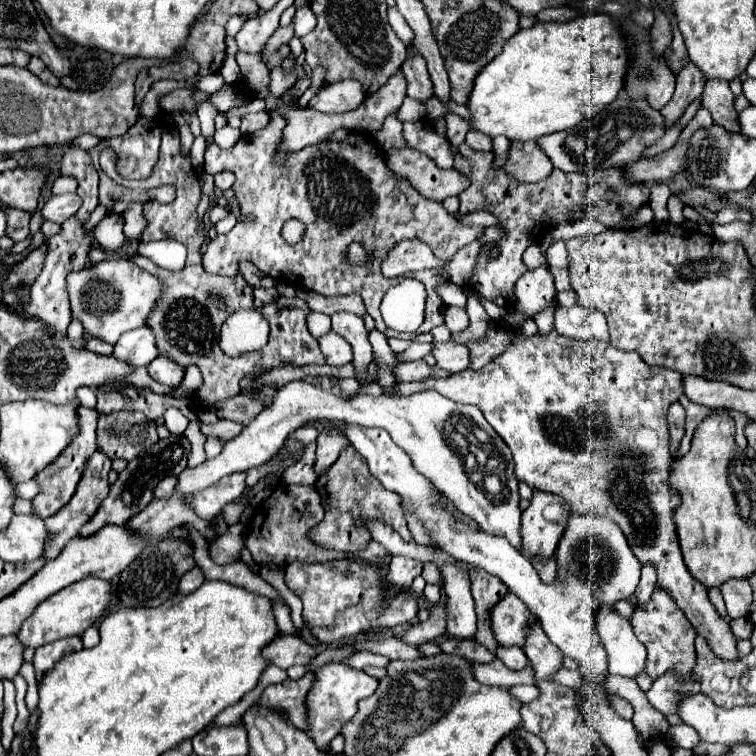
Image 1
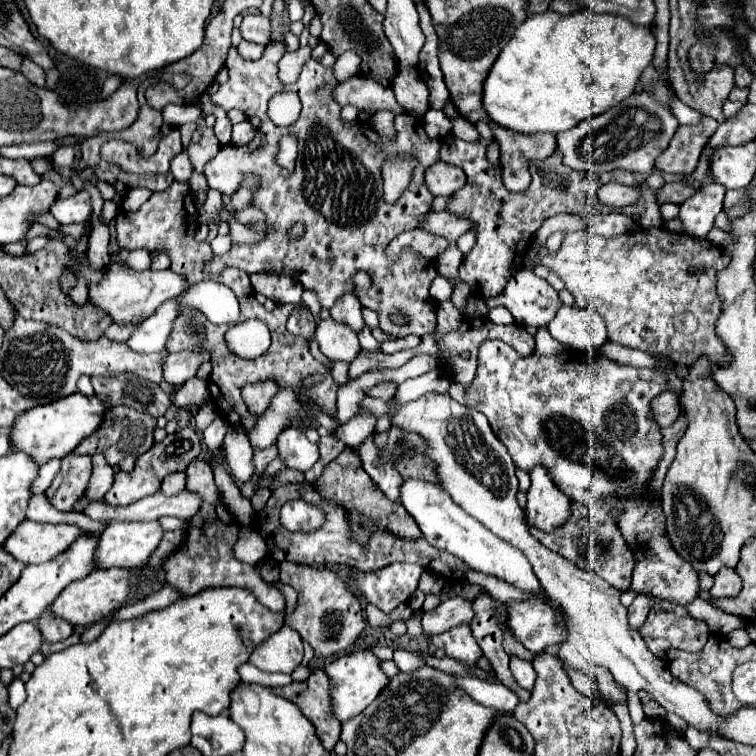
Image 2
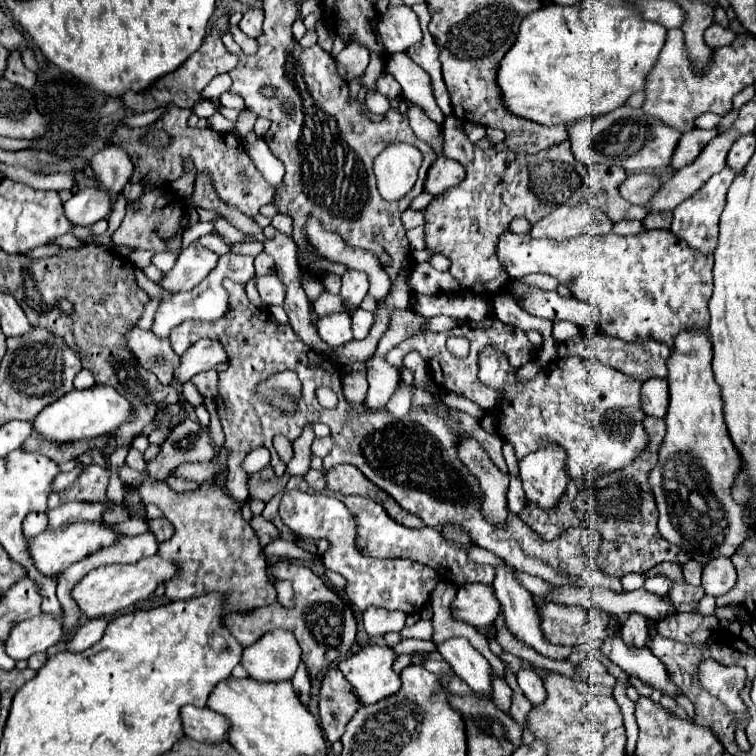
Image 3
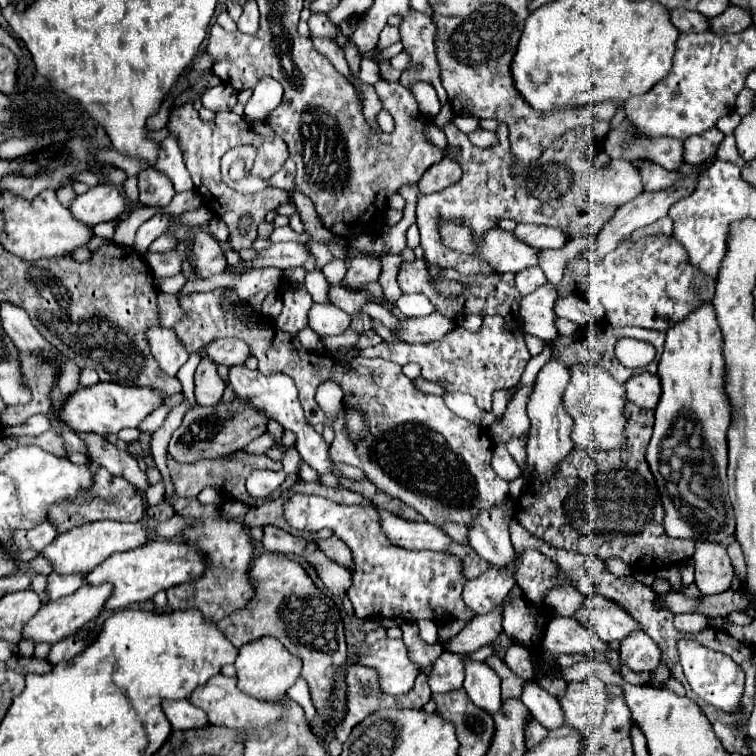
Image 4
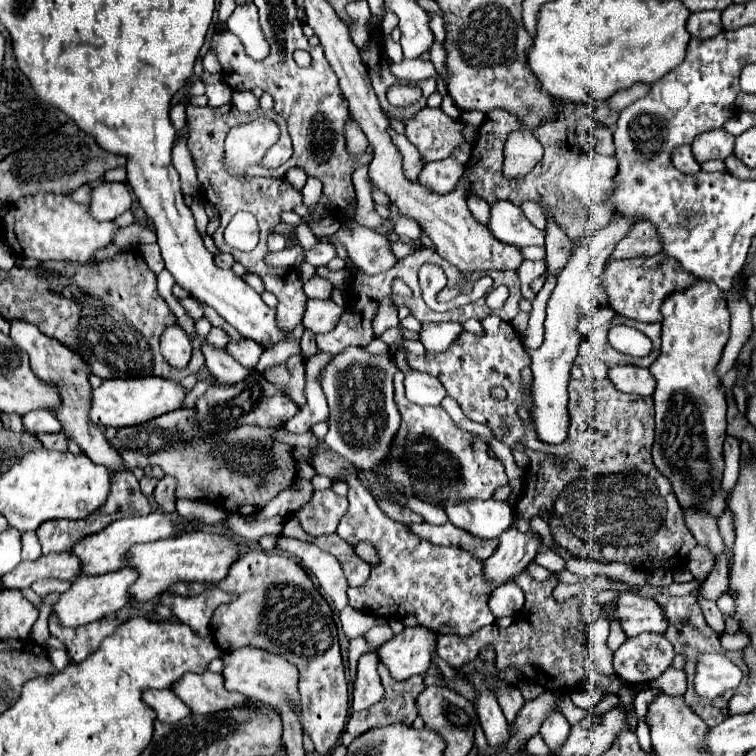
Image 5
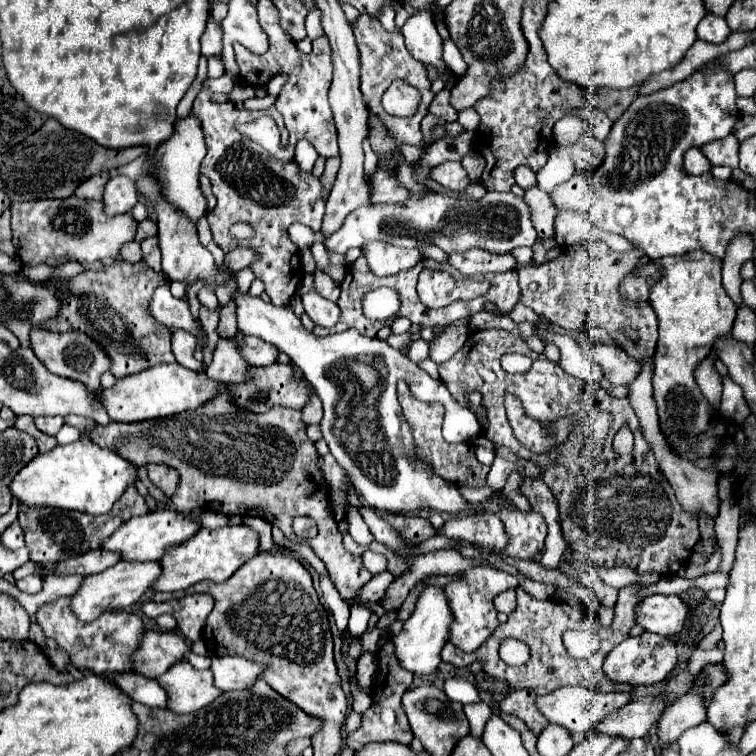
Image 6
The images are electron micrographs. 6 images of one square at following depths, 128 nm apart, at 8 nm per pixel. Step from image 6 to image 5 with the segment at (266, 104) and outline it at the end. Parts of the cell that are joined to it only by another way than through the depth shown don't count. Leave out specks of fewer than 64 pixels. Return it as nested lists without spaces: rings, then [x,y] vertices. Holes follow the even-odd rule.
[[[234,92],[232,102],[240,112],[254,112],[260,108],[260,102],[252,92]]]

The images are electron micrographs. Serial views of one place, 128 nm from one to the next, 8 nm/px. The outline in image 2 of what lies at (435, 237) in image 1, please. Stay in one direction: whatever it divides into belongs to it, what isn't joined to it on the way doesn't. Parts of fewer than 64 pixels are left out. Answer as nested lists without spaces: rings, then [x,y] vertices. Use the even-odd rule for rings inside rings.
[[[272,40],[266,46],[264,56],[258,62],[246,62],[238,54],[238,50],[232,46],[228,50],[228,58],[226,58],[226,68],[228,68],[230,80],[226,84],[222,84],[216,94],[212,94],[212,100],[216,104],[220,104],[224,110],[238,108],[238,110],[246,112],[246,116],[258,116],[262,120],[262,126],[258,128],[258,134],[254,136],[254,140],[250,144],[246,144],[246,148],[236,146],[236,144],[228,144],[226,148],[220,148],[220,152],[208,162],[204,174],[206,174],[208,186],[216,188],[218,192],[222,192],[226,196],[236,192],[236,186],[240,186],[240,176],[244,176],[248,172],[260,174],[262,180],[260,180],[260,188],[256,190],[254,206],[260,208],[266,214],[268,238],[264,242],[258,242],[258,244],[234,244],[228,254],[214,256],[214,260],[206,266],[206,272],[220,274],[226,266],[236,266],[236,268],[240,268],[248,274],[252,274],[252,272],[276,272],[276,274],[294,276],[304,288],[316,290],[318,300],[324,308],[332,308],[332,304],[344,292],[354,290],[358,294],[362,306],[380,314],[380,328],[384,332],[394,334],[394,336],[408,336],[408,334],[424,336],[426,332],[430,332],[436,326],[438,304],[432,302],[428,290],[430,290],[432,280],[438,276],[438,272],[436,272],[434,266],[426,266],[428,262],[422,260],[414,250],[406,248],[406,250],[400,252],[400,256],[390,258],[386,248],[394,240],[394,236],[398,236],[400,232],[414,230],[420,216],[430,210],[432,194],[428,192],[428,188],[424,188],[424,172],[434,162],[438,162],[440,142],[430,140],[428,134],[424,132],[422,122],[416,120],[410,114],[400,114],[400,116],[394,118],[396,138],[386,138],[372,128],[366,128],[366,132],[364,132],[360,122],[346,122],[346,126],[344,126],[344,122],[340,118],[340,104],[332,98],[332,92],[338,86],[338,80],[334,78],[334,70],[322,66],[320,60],[310,58],[302,66],[302,72],[300,72],[300,76],[294,84],[282,84],[280,78],[278,78],[278,60],[284,54],[286,54],[286,44],[282,40]],[[276,92],[296,92],[300,96],[302,112],[300,112],[300,118],[292,126],[282,128],[282,126],[272,124],[272,120],[268,120],[268,112],[266,112],[268,110],[268,100]],[[282,136],[298,136],[298,160],[296,160],[296,168],[292,172],[278,166],[276,160],[274,160],[274,150],[278,150],[278,144],[280,144]],[[396,152],[410,152],[410,154],[420,158],[420,164],[418,164],[416,174],[414,174],[408,190],[404,192],[404,196],[400,200],[396,200],[394,204],[386,204],[384,198],[382,198],[380,166],[382,166],[382,160],[388,154],[396,154]],[[296,222],[304,222],[304,234],[300,238],[292,240],[286,230],[290,230]],[[358,270],[364,270],[372,276],[372,288],[370,290],[358,290],[352,284],[352,274],[358,272]],[[392,314],[402,314],[408,322],[404,326],[398,326],[390,320]]]

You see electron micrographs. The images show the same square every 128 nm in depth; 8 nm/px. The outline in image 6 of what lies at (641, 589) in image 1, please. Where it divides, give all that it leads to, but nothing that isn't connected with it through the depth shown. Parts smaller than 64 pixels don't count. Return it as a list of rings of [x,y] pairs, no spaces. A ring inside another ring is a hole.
[[[644,632],[642,636],[626,638],[624,642],[620,642],[606,656],[606,660],[604,660],[604,674],[608,676],[608,680],[618,682],[618,684],[630,684],[630,686],[654,684],[654,682],[664,680],[672,672],[676,660],[678,660],[678,654],[676,654],[676,646],[672,642],[668,642],[664,636]]]

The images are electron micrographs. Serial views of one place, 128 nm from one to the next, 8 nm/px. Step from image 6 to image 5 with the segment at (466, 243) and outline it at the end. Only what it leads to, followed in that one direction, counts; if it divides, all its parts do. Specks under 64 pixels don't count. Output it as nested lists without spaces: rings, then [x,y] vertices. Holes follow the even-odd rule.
[[[496,200],[490,206],[490,220],[488,230],[494,238],[506,244],[514,246],[532,246],[532,244],[544,244],[546,232],[538,230],[528,222],[522,208],[510,200]],[[320,242],[316,248],[306,250],[306,262],[312,266],[326,266],[332,258],[336,258],[336,248],[330,242]]]

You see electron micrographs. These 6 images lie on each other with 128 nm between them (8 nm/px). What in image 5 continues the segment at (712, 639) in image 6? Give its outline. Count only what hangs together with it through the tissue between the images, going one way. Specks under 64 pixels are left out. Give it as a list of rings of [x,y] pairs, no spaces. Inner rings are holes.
[[[698,544],[698,546],[688,554],[688,568],[690,568],[690,572],[694,574],[694,580],[696,580],[700,586],[704,584],[704,580],[706,580],[706,576],[710,574],[712,566],[714,566],[714,554],[712,554],[708,548],[704,548],[704,546]],[[698,590],[694,592],[694,596],[696,596],[696,600],[698,600],[700,608],[704,611],[704,617],[708,625],[716,633],[720,633],[725,630],[726,617],[719,610],[716,602],[700,598],[700,592],[698,592]]]

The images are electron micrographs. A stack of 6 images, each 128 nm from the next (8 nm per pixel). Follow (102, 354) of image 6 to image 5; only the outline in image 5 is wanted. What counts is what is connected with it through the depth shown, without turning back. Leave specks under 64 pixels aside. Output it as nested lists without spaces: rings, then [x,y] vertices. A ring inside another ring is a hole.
[[[14,320],[12,322],[12,326],[10,326],[10,338],[16,342],[16,346],[20,346],[22,350],[28,352],[30,364],[32,364],[32,370],[36,372],[36,376],[40,376],[46,382],[58,384],[64,404],[54,414],[60,420],[64,432],[78,442],[80,450],[84,450],[84,454],[88,454],[92,462],[104,464],[104,466],[108,466],[112,470],[122,470],[118,452],[108,444],[108,440],[104,438],[104,434],[100,432],[100,428],[96,428],[92,424],[92,420],[90,420],[92,386],[90,386],[88,376],[92,374],[92,370],[90,370],[88,362],[78,352],[74,352],[72,348],[64,346],[62,342],[58,342],[54,338],[44,336],[42,332],[38,332],[38,328],[34,324],[28,324],[24,320]]]

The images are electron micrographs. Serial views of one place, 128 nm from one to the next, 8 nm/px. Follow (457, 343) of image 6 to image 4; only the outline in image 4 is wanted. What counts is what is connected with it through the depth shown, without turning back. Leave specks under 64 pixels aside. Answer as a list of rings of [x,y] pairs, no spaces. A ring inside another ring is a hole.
[[[428,314],[428,316],[420,316],[420,318],[408,318],[406,322],[402,322],[402,332],[396,332],[398,338],[402,338],[404,342],[436,342],[440,338],[444,338],[450,330],[456,328],[456,322],[448,320],[446,316],[440,314]]]

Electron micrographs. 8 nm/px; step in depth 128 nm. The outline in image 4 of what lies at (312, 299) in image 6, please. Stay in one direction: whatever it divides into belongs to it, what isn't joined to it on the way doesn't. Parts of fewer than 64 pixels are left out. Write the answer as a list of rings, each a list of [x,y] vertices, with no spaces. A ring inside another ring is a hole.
[[[312,304],[308,310],[308,326],[320,336],[336,336],[350,326],[350,316],[334,304]]]

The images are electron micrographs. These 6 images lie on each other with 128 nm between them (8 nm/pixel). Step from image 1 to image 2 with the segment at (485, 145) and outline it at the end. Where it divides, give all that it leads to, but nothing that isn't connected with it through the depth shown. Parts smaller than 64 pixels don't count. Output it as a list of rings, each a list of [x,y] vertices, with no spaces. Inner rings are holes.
[[[462,116],[452,118],[452,134],[460,136],[462,140],[468,140],[468,142],[476,142],[480,138],[480,134],[474,128],[474,124],[468,122],[468,120],[464,120]]]

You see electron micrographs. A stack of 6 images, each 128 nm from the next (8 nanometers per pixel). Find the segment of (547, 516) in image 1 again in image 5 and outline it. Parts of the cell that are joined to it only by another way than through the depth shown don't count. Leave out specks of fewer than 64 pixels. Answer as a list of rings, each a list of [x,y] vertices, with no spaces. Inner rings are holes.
[[[614,220],[608,226],[604,226],[602,230],[594,232],[592,236],[588,236],[582,246],[576,248],[576,252],[570,256],[568,264],[564,266],[564,270],[558,276],[558,284],[548,300],[548,308],[546,308],[546,336],[540,348],[532,350],[525,346],[525,351],[532,359],[532,374],[534,374],[534,384],[532,384],[532,392],[534,392],[534,422],[536,422],[536,432],[538,438],[550,444],[558,444],[566,438],[566,430],[568,430],[568,412],[566,412],[566,404],[568,404],[568,380],[570,380],[570,366],[578,354],[578,344],[582,340],[576,324],[576,308],[578,302],[582,300],[582,296],[588,292],[588,286],[592,280],[596,280],[602,270],[604,264],[612,252],[612,248],[616,246],[616,242],[624,236],[624,232],[628,232],[632,224],[628,224],[628,220]]]

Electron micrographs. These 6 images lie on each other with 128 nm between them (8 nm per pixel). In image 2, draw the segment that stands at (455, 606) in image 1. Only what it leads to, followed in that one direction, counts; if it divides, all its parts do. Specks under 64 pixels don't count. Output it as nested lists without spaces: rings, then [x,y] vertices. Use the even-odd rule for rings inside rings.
[[[464,624],[458,628],[452,628],[444,634],[428,636],[428,642],[432,642],[434,648],[442,648],[448,658],[462,662],[470,672],[482,656],[480,646],[476,644],[476,640],[472,640],[470,626],[464,626]]]

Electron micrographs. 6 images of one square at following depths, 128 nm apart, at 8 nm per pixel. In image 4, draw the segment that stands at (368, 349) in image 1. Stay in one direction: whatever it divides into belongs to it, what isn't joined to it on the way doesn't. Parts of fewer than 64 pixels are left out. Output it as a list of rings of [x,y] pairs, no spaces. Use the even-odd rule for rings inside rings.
[[[366,254],[352,256],[350,264],[348,264],[348,274],[344,278],[344,286],[352,288],[352,290],[358,290],[362,284],[378,280],[380,270],[382,270],[380,258],[366,256]]]

